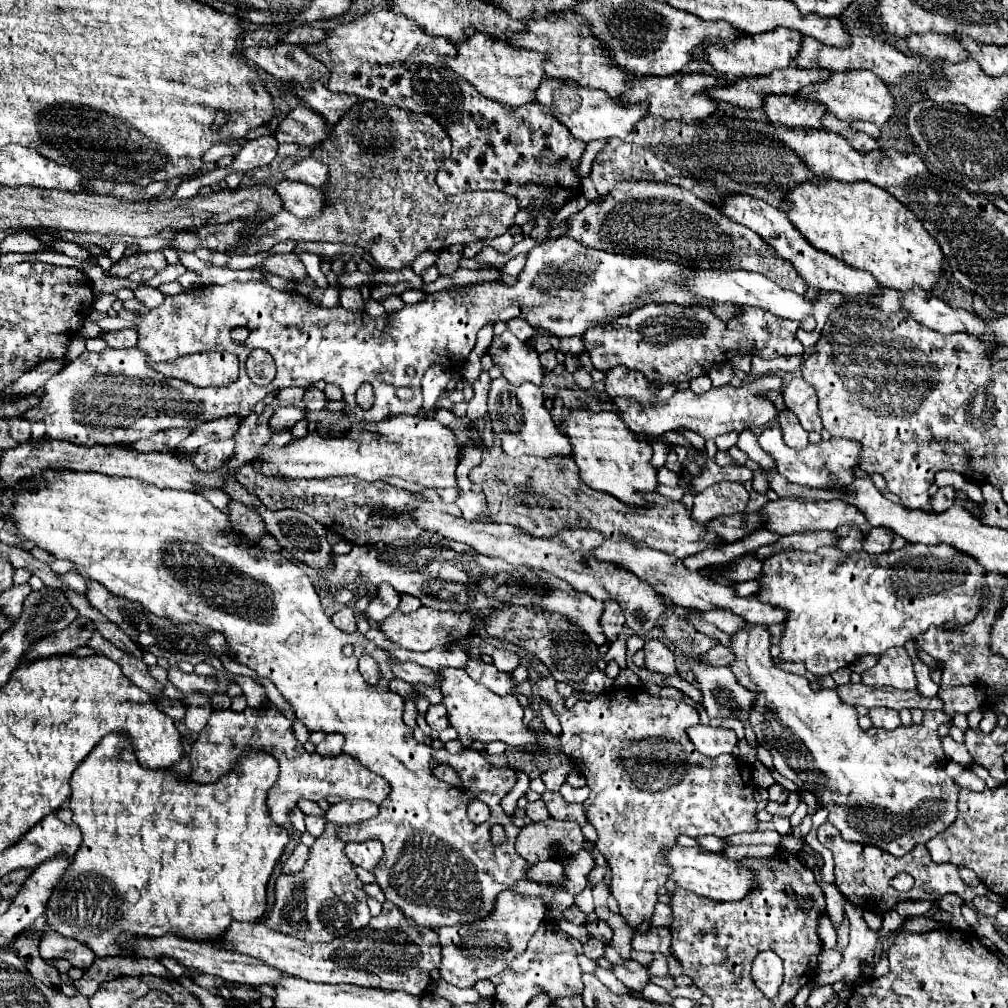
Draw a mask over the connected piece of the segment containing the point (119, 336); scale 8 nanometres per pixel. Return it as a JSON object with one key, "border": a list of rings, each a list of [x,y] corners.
{"border":[[[118,329],[118,331],[106,331],[102,339],[110,347],[132,347],[136,345],[136,329]]]}

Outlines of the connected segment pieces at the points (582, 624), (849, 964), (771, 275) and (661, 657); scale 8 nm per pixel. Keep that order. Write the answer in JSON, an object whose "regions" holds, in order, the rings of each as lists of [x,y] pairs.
{"regions":[[[[540,573],[540,579],[548,585],[548,595],[542,601],[542,607],[550,613],[560,613],[572,625],[580,627],[596,645],[604,643],[604,631],[600,627],[600,617],[604,611],[604,601],[590,597],[588,593],[578,593],[572,585],[560,581],[558,577]]],[[[846,903],[844,907],[848,919],[850,919],[850,943],[844,949],[844,959],[842,963],[832,969],[832,971],[820,971],[812,981],[810,987],[824,987],[824,985],[834,985],[836,981],[844,979],[852,983],[858,977],[858,965],[860,959],[872,959],[874,957],[874,947],[876,947],[876,933],[870,931],[864,921],[862,921],[862,909],[854,907],[852,903]]],[[[654,183],[654,193],[648,199],[616,199],[614,193],[598,201],[590,201],[582,211],[566,219],[566,237],[576,239],[584,247],[604,249],[608,253],[640,255],[658,261],[676,261],[696,269],[744,269],[762,273],[776,285],[806,293],[806,281],[796,273],[792,263],[784,261],[768,243],[752,229],[742,227],[724,217],[710,203],[706,205],[692,191],[672,183]]],[[[650,639],[644,645],[646,653],[646,669],[662,673],[662,675],[678,675],[676,663],[674,663],[674,653],[670,647],[660,643],[658,639]]]]}

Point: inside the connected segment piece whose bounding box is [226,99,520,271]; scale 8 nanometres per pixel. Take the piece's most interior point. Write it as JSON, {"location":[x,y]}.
{"location":[381,194]}

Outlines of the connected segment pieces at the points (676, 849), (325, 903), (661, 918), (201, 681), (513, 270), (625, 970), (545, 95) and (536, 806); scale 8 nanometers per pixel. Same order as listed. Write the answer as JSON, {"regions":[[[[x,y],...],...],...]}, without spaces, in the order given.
{"regions":[[[[680,845],[662,847],[662,853],[666,857],[666,863],[672,867],[672,873],[668,875],[668,879],[674,881],[676,887],[688,889],[696,895],[710,897],[716,901],[738,901],[754,885],[752,873],[748,869],[740,867],[738,861],[724,859],[718,853],[710,853],[710,851],[704,851],[700,847],[680,847]]],[[[326,823],[326,831],[316,839],[310,857],[302,871],[294,875],[280,875],[274,885],[274,907],[266,917],[266,925],[286,933],[304,935],[306,941],[322,943],[334,941],[348,931],[362,929],[370,921],[366,893],[362,881],[352,869],[352,863],[342,853],[344,841],[338,837],[338,825]]],[[[658,903],[650,921],[656,927],[668,927],[672,923],[672,909],[668,905],[664,905],[664,903]]],[[[168,669],[168,679],[182,693],[192,693],[192,691],[216,693],[216,679],[214,677],[204,677],[204,675],[196,675],[196,673],[184,673],[180,669]]],[[[522,253],[509,260],[500,270],[500,277],[502,277],[503,274],[517,276],[524,268],[527,257],[527,253]]],[[[624,959],[622,965],[614,965],[612,967],[612,973],[630,989],[636,989],[636,991],[642,991],[650,979],[648,971],[644,971],[640,967],[638,961],[634,959]]],[[[542,79],[540,87],[536,89],[536,101],[544,105],[554,119],[564,123],[576,139],[584,143],[594,139],[628,137],[632,127],[646,115],[644,105],[626,105],[626,107],[616,105],[616,101],[608,97],[608,93],[580,87],[576,85],[576,81],[568,79],[546,79],[546,81]]],[[[532,801],[532,803],[528,803],[528,807],[526,807],[526,817],[528,817],[530,821],[544,821],[544,819],[548,819],[550,815],[548,815],[548,809],[546,809],[546,805],[544,805],[542,801]]]]}

